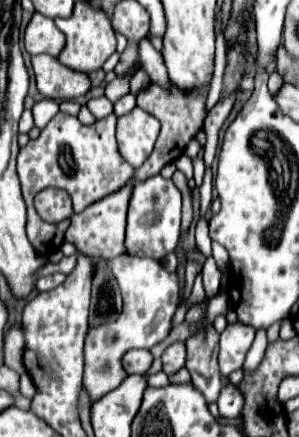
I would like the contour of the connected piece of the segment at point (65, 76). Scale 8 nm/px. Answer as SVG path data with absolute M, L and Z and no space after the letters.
M32 56L36 84L42 96L54 100L72 100L90 90L90 78L84 72L74 72L62 66L54 56Z

